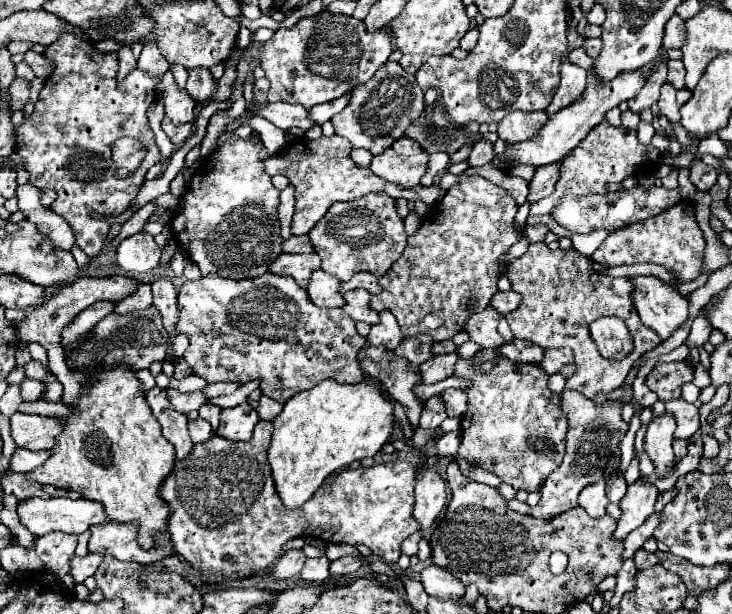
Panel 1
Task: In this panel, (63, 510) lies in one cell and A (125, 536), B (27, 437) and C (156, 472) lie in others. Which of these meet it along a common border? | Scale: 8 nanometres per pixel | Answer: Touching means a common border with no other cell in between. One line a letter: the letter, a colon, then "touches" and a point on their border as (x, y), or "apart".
A: touches (97, 524)
B: apart
C: touches (99, 503)

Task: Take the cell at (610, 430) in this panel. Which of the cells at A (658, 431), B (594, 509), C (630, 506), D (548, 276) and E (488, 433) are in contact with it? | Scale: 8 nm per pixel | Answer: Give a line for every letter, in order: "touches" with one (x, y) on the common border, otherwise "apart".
A: apart
B: touches (585, 487)
C: apart
D: touches (580, 392)
E: touches (565, 441)

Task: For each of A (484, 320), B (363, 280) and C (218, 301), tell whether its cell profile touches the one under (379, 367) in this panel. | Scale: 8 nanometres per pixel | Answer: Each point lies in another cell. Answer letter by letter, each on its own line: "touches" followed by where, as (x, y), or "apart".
A: apart
B: apart
C: touches (356, 357)

